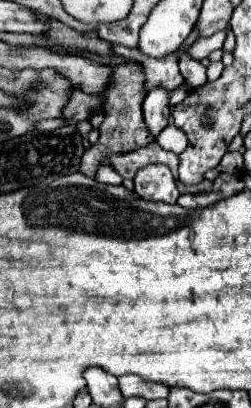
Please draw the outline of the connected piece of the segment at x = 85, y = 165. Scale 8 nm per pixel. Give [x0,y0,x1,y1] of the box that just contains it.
[81,62,155,176]

